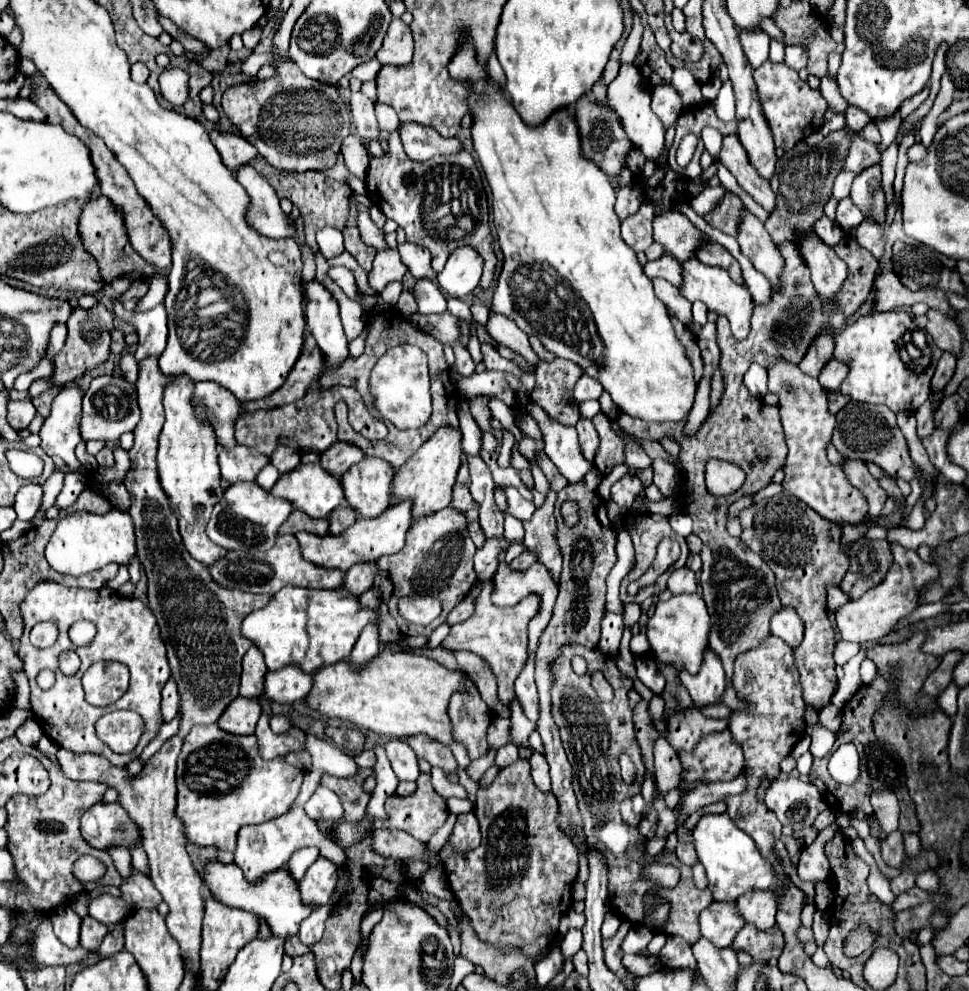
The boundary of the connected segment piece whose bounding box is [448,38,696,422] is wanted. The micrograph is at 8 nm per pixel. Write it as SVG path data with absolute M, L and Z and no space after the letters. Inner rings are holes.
M462 38L458 42L456 52L454 52L454 56L450 58L450 64L448 64L448 72L450 72L450 76L454 80L470 84L470 96L468 96L468 108L470 108L470 114L472 114L470 134L472 134L472 142L474 142L474 150L478 154L480 166L482 166L482 170L486 174L486 180L490 184L490 190L492 190L494 226L496 226L496 232L498 232L500 250L504 254L504 264L502 264L502 272L498 276L498 284L494 288L490 314L504 314L504 316L512 318L526 334L536 334L550 352L554 352L556 356L562 356L562 358L568 358L572 362L576 362L584 370L584 374L600 380L604 390L610 392L610 396L616 402L616 406L620 410L624 410L626 414L642 418L642 420L650 420L650 422L666 422L666 420L678 422L678 420L684 420L690 414L690 408L692 408L692 402L694 402L694 394L696 394L696 384L694 384L694 374L692 374L690 360L684 354L684 346L674 336L674 328L672 328L672 322L668 318L666 306L656 298L652 282L644 274L644 270L642 270L634 250L628 248L626 242L620 236L620 218L614 212L616 192L614 192L610 180L606 176L602 176L602 170L582 156L579 130L572 112L568 108L560 108L560 110L552 112L550 118L546 122L542 122L540 126L528 126L526 122L522 122L522 118L518 116L518 112L514 110L508 94L506 94L506 90L490 76L488 68L478 62L476 48L474 48L470 38ZM546 304L554 304L556 308L560 304L564 304L566 308L570 308L570 314L568 312L558 312L558 310L552 312L552 314L544 314L544 306Z

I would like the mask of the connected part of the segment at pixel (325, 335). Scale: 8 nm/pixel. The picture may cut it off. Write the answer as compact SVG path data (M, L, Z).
M318 282L306 284L306 320L324 354L324 368L336 368L342 364L348 356L348 338L340 322L338 302Z

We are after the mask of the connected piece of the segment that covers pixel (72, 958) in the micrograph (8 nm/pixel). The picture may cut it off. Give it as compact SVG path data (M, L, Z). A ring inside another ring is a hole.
M44 920L38 936L34 940L34 960L42 966L56 966L56 964L74 964L78 962L78 948L66 948L52 932L52 922Z

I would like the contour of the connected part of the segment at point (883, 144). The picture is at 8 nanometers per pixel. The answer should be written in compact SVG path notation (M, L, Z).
M899 111L896 114L876 122L881 135L879 144L880 151L886 149L896 138L901 126L901 116Z

